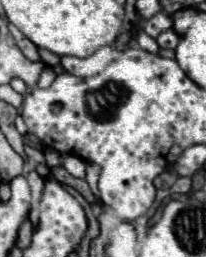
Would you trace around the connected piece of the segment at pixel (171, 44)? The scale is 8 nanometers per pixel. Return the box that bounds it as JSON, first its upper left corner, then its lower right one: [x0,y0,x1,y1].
[156,29,180,49]

